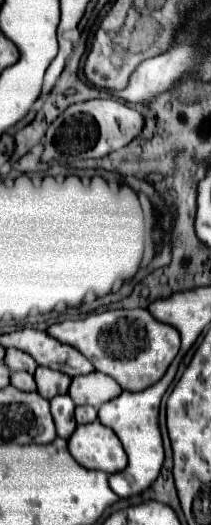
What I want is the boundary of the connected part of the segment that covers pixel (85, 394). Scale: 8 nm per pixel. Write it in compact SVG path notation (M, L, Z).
M99 371L73 377L69 387L69 395L77 405L91 405L95 409L111 399L117 399L121 391L123 389L119 387L119 383L115 383L115 379Z

